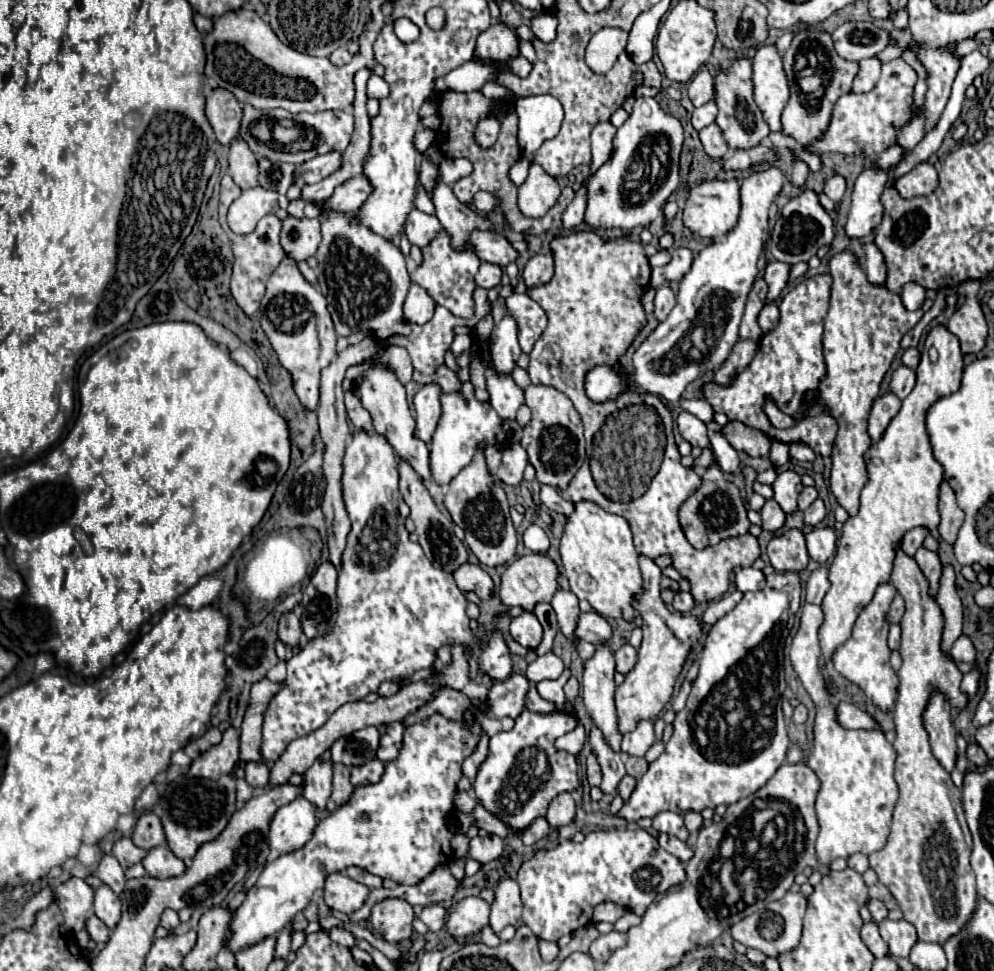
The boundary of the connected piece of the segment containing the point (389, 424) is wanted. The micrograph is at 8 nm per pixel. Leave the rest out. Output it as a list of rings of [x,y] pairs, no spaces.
[[[373,357],[365,359],[363,363],[369,363],[369,367],[357,377],[357,393],[359,399],[363,403],[363,407],[371,413],[373,417],[373,425],[375,431],[385,435],[387,441],[391,443],[391,447],[395,449],[397,455],[401,455],[403,459],[407,459],[411,463],[411,467],[415,469],[415,473],[423,479],[423,481],[431,481],[431,465],[429,465],[429,447],[425,443],[421,443],[419,439],[413,437],[413,429],[415,429],[415,419],[411,415],[411,409],[407,405],[407,397],[405,397],[405,387],[403,383],[397,379],[397,375],[387,367],[381,365],[379,361],[375,361]]]

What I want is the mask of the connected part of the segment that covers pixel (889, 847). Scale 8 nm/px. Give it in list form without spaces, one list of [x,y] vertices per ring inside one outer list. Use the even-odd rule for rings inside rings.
[[[897,549],[897,557],[893,561],[891,571],[891,583],[905,599],[905,615],[901,619],[901,657],[903,665],[897,671],[899,675],[899,697],[895,701],[895,731],[897,739],[893,747],[897,749],[897,763],[895,763],[895,781],[899,785],[899,801],[893,811],[893,825],[891,835],[887,839],[887,845],[869,855],[871,869],[877,873],[879,881],[893,893],[897,899],[899,909],[903,911],[903,919],[913,923],[917,929],[919,941],[931,941],[931,943],[943,943],[949,939],[949,935],[955,935],[973,913],[973,907],[977,903],[977,891],[975,891],[975,875],[969,865],[971,857],[971,833],[965,823],[963,807],[961,807],[961,789],[953,785],[951,775],[943,769],[943,765],[937,761],[937,757],[931,753],[927,731],[923,729],[921,713],[929,701],[929,695],[933,689],[939,689],[947,695],[949,703],[953,707],[965,707],[967,705],[967,693],[961,691],[961,671],[955,667],[953,659],[945,657],[941,653],[941,631],[943,631],[943,615],[937,607],[935,599],[929,597],[929,583],[921,569],[917,567],[915,559],[909,559],[901,549]]]

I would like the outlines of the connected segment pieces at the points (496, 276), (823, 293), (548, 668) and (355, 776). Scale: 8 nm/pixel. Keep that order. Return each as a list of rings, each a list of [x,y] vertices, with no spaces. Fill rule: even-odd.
[[[481,261],[481,267],[479,267],[479,273],[475,275],[475,281],[479,287],[483,289],[491,289],[495,285],[501,283],[501,267],[499,265],[493,265],[493,263],[485,263]]]
[[[829,273],[803,279],[779,301],[779,323],[775,329],[771,329],[759,339],[759,351],[749,363],[749,367],[739,375],[735,375],[731,383],[725,387],[711,381],[705,383],[701,389],[703,397],[713,405],[717,413],[725,413],[729,419],[741,421],[747,427],[757,429],[781,443],[787,445],[805,443],[821,457],[831,455],[833,441],[837,437],[837,419],[827,415],[821,403],[809,405],[805,401],[805,395],[811,389],[819,389],[821,381],[827,375],[821,337],[823,337],[823,319],[829,309],[831,285],[833,285],[833,277]],[[767,399],[771,399],[779,407],[779,411],[797,419],[797,425],[785,431],[775,429],[769,417],[765,415]]]
[[[548,652],[543,657],[537,657],[537,661],[529,663],[525,677],[531,683],[539,683],[543,679],[551,679],[553,681],[553,679],[559,679],[564,668],[563,661],[554,653]]]
[[[371,759],[365,765],[353,767],[351,769],[351,783],[353,785],[367,785],[367,783],[377,783],[377,779],[381,777],[383,771],[383,763],[379,759]]]

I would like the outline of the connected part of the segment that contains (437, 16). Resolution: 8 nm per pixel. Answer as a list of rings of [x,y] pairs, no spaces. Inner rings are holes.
[[[441,7],[429,9],[427,15],[425,15],[425,19],[427,19],[427,25],[429,25],[433,31],[439,31],[439,29],[445,27],[445,11],[443,11]]]

